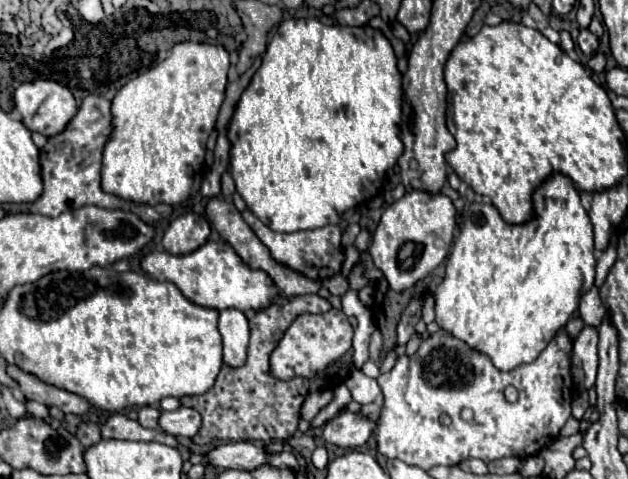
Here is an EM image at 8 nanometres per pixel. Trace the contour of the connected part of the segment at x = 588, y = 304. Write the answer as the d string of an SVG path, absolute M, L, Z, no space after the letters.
M593 287L589 289L581 301L579 301L579 315L581 319L587 323L587 325L593 325L593 327L599 327L601 325L601 317L605 315L605 307L599 299L599 289Z

